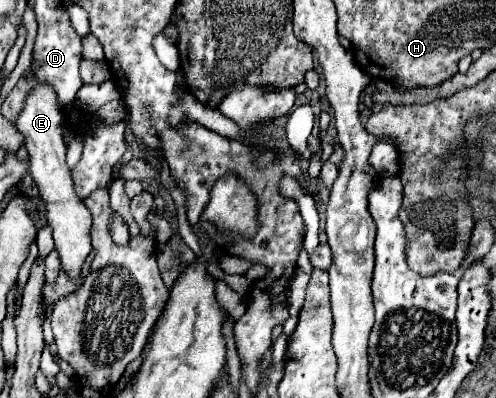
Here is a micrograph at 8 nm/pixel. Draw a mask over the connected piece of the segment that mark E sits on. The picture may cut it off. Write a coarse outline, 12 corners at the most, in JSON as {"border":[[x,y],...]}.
{"border":[[36,84],[16,120],[62,268],[90,254],[90,212],[74,194],[64,114]]}

